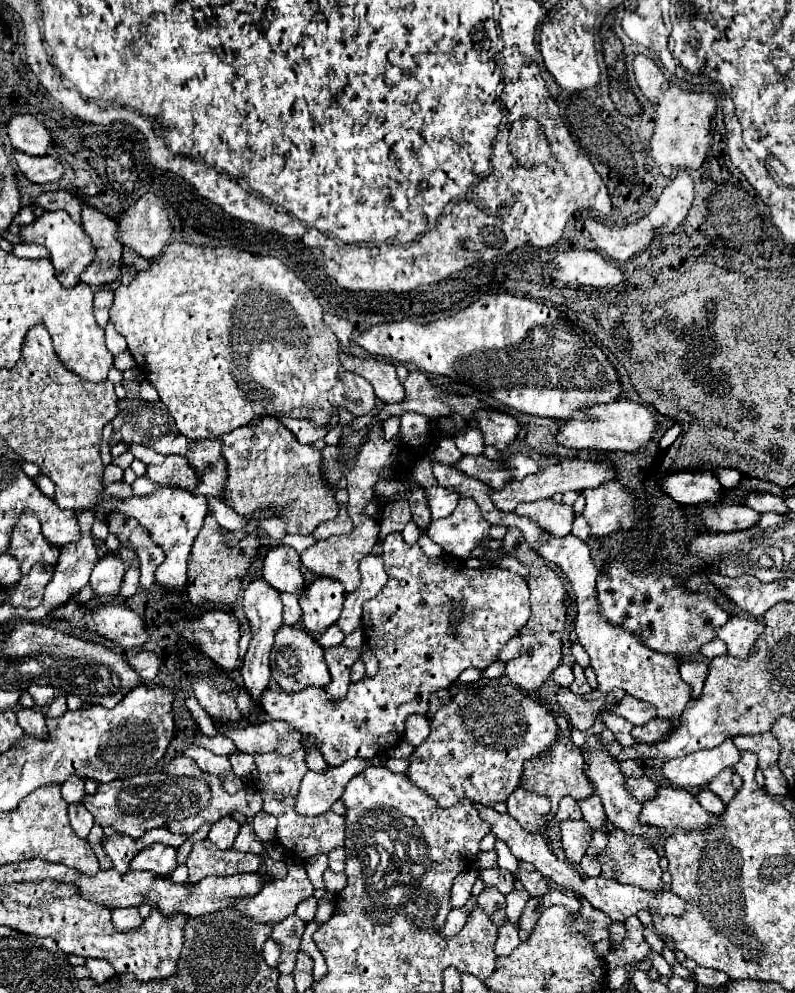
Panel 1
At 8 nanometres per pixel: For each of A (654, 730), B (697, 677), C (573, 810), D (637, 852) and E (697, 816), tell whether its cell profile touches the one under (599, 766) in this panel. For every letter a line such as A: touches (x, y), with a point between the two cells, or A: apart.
A: apart
B: apart
C: apart
D: touches (634, 835)
E: touches (647, 823)

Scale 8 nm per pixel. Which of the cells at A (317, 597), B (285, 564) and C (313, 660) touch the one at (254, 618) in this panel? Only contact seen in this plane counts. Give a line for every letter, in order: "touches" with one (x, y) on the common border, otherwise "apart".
A: apart
B: touches (270, 585)
C: touches (270, 652)

